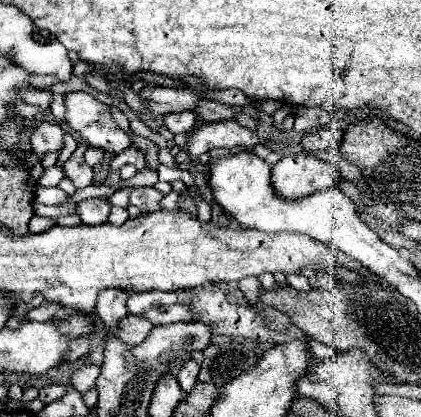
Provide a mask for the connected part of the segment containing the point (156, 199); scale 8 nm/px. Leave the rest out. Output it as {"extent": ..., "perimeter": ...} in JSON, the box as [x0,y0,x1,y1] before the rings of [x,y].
{"extent":[130,188,162,214],"perimeter":[[[132,188],[130,192],[130,204],[138,206],[144,214],[160,210],[162,194],[156,188]]]}

